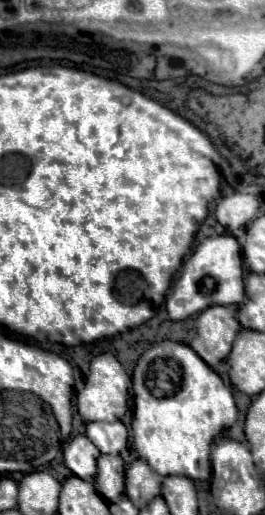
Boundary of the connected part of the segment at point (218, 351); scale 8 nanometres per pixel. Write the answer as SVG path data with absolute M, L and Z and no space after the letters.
M210 306L196 318L196 336L190 346L208 366L216 366L230 354L238 330L240 324L230 306Z

